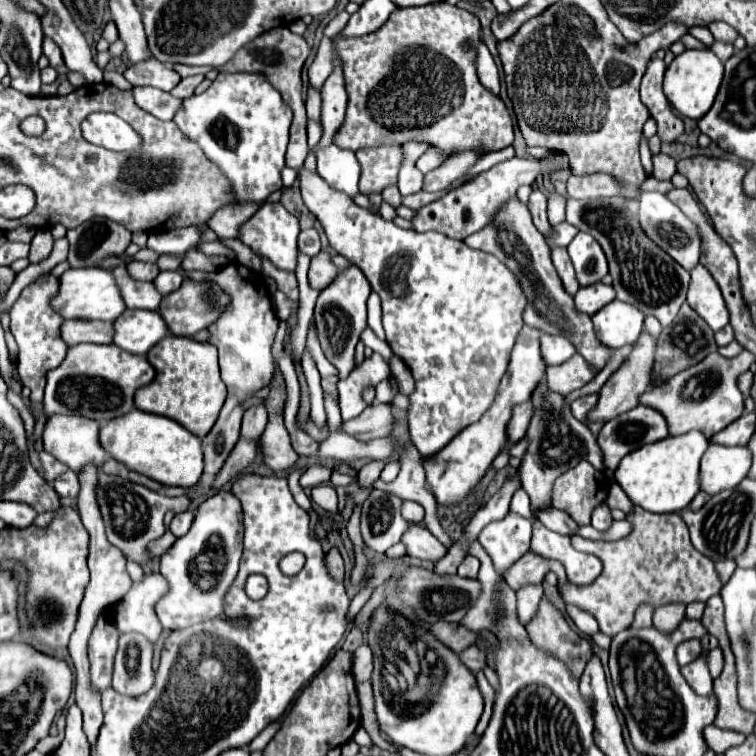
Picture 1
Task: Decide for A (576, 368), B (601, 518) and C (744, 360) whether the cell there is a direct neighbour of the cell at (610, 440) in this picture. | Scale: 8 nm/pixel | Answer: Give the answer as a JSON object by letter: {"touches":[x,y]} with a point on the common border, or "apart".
{"A":"apart","B":"apart","C":{"touches":[660,412]}}

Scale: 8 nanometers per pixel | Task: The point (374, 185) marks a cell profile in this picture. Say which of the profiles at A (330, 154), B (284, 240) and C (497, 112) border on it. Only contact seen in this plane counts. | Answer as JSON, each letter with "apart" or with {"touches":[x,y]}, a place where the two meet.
{"A":{"touches":[360,172]},"B":"apart","C":{"touches":[377,146]}}

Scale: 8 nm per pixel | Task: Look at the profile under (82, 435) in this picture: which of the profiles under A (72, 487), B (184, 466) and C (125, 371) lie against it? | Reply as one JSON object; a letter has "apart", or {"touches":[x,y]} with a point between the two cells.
{"A":{"touches":[73,471]},"B":{"touches":[101,442]},"C":{"touches":[76,414]}}

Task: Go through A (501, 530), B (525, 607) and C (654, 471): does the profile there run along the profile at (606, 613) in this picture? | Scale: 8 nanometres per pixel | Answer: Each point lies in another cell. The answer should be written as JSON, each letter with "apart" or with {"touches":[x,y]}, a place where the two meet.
{"A":{"touches":[514,563]},"B":{"touches":[528,584]},"C":{"touches":[655,512]}}

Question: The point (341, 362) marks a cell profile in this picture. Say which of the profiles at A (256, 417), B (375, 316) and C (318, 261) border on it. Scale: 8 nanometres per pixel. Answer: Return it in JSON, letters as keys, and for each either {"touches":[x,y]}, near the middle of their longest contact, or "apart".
{"A":"apart","B":{"touches":[366,308]},"C":{"touches":[330,281]}}

